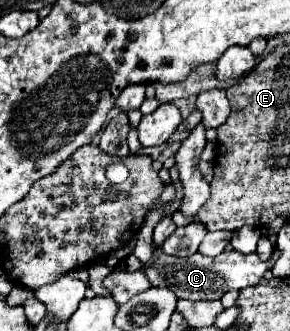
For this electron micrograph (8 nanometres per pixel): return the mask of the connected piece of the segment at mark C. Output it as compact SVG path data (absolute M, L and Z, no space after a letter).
M224 250L218 256L194 254L190 258L176 258L164 252L154 254L154 264L150 268L142 266L152 286L170 288L178 298L184 300L220 300L228 290L242 290L246 286L256 286L268 270L268 262L260 262L258 254L242 254L236 250Z

